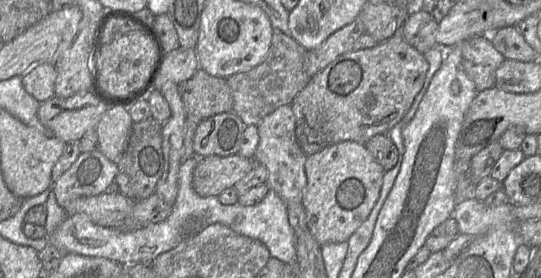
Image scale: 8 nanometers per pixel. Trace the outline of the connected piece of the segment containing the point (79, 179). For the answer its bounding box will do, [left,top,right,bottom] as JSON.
[53,150,118,209]

